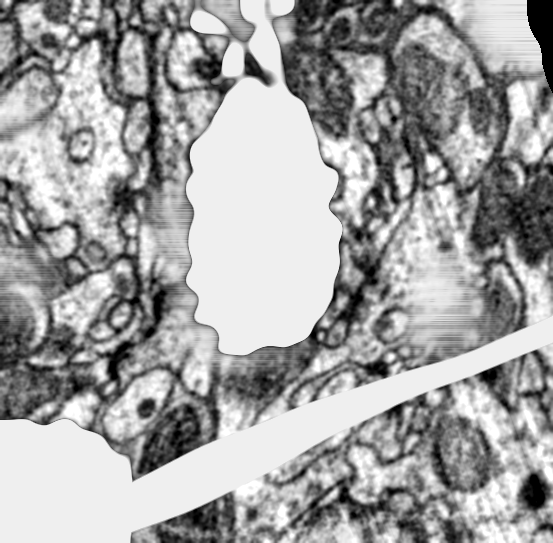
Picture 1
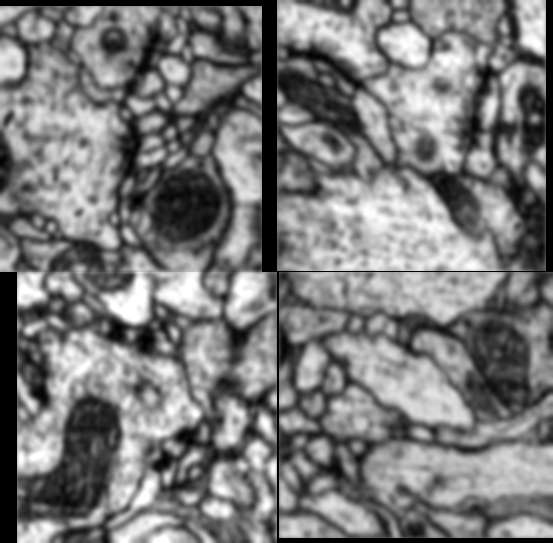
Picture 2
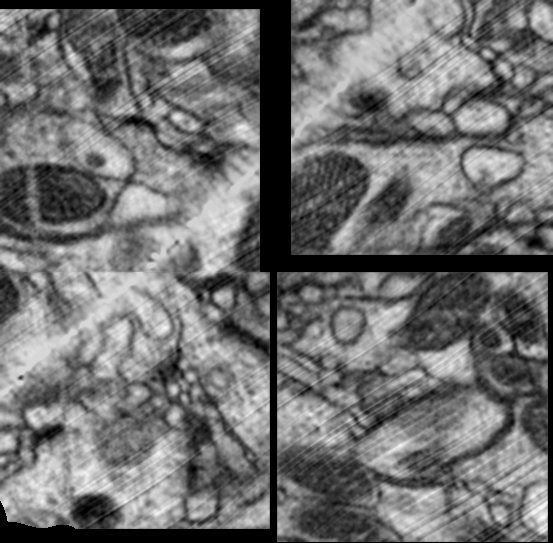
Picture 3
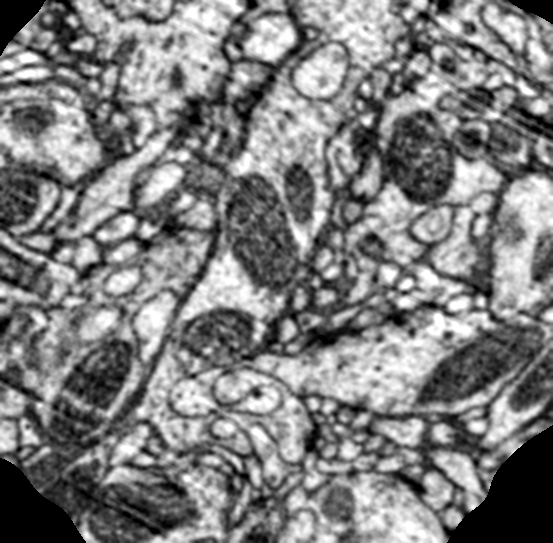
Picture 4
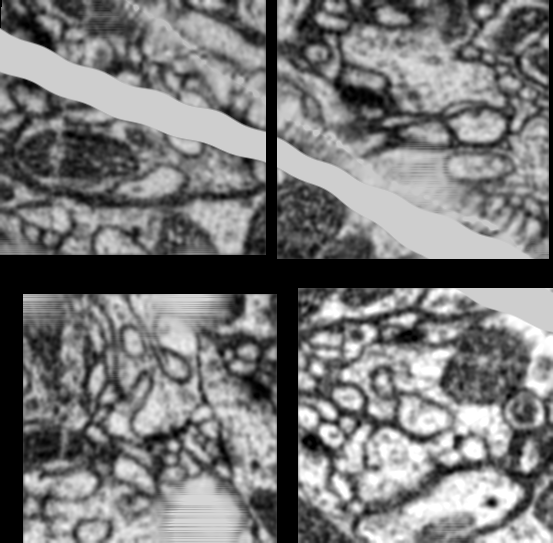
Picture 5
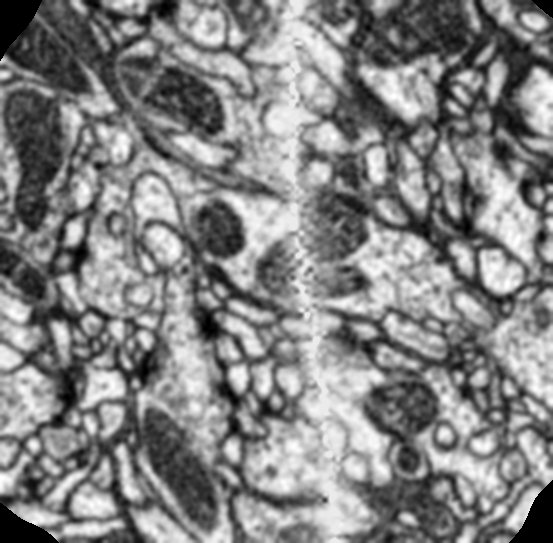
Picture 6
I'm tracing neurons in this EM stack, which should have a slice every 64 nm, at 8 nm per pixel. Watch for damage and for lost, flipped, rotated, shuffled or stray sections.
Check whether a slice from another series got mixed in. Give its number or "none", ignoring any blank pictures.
2

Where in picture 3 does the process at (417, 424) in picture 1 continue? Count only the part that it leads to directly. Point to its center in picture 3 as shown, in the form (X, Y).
(159, 403)

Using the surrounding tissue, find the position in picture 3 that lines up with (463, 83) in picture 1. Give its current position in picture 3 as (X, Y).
(443, 445)

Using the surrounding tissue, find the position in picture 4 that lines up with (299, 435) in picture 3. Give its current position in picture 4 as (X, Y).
(437, 353)

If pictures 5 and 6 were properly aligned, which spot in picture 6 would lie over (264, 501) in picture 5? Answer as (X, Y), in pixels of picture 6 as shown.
(157, 424)

